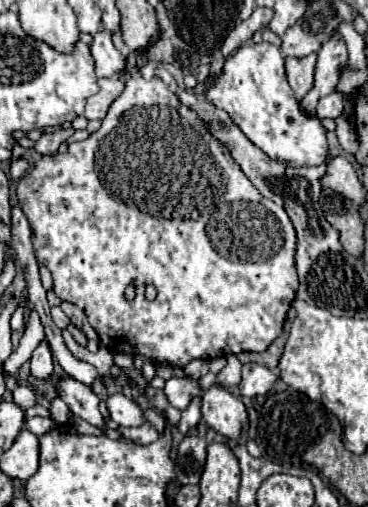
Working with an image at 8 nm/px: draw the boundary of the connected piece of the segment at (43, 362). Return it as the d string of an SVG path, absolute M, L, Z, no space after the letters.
M40 342L30 358L30 374L38 380L50 380L54 376L54 360L48 348L48 342Z

